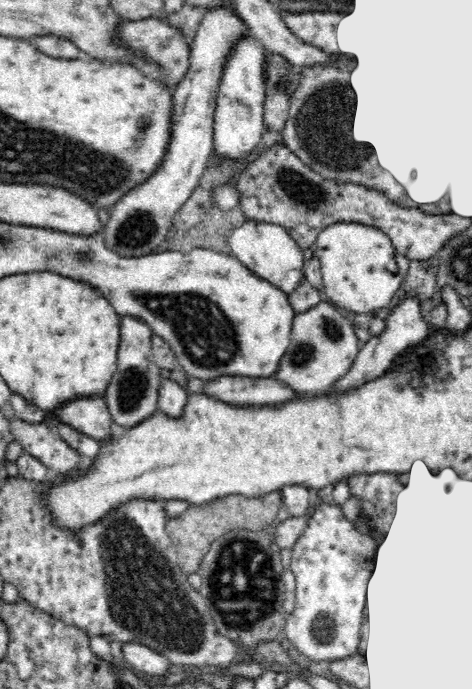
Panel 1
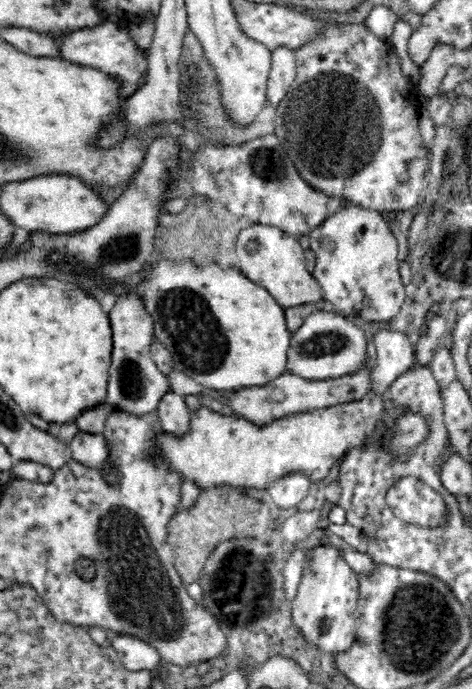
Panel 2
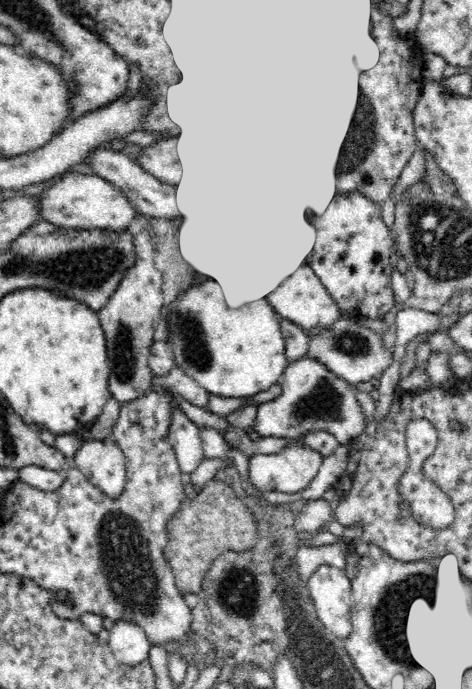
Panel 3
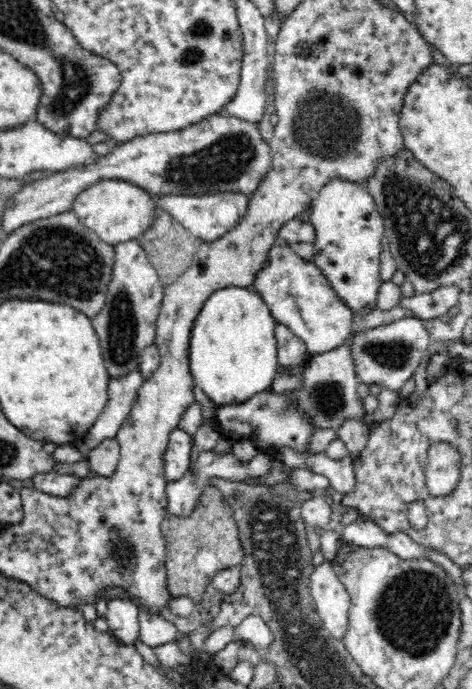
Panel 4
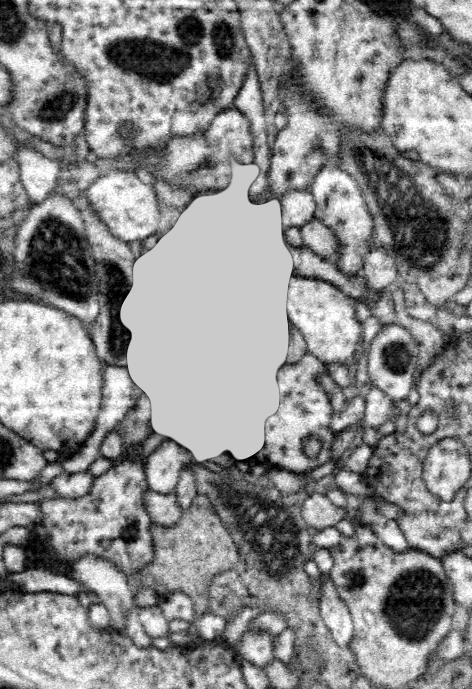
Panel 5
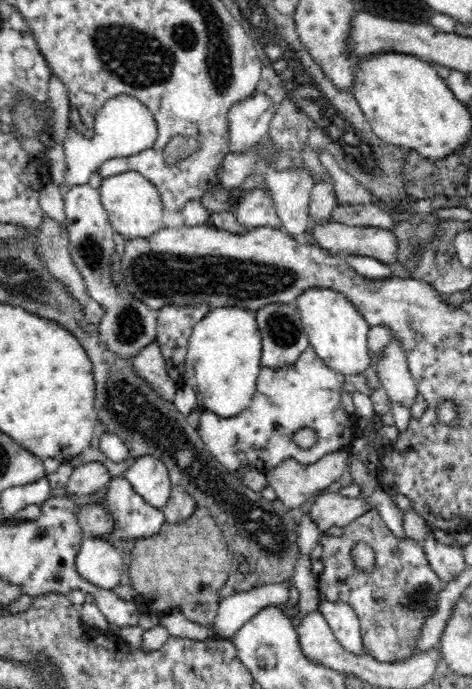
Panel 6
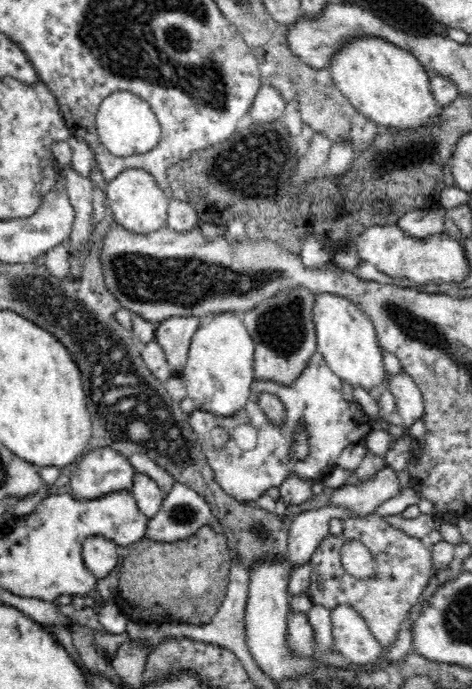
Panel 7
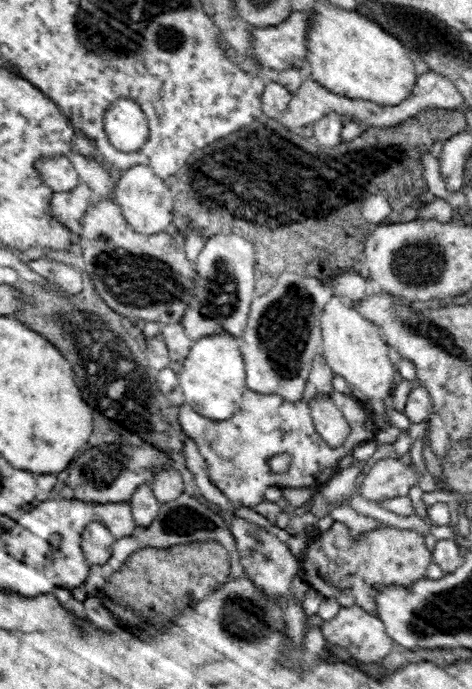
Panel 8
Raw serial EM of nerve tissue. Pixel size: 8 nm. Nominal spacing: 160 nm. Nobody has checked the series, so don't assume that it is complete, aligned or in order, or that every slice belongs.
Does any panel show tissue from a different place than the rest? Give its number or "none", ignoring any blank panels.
none

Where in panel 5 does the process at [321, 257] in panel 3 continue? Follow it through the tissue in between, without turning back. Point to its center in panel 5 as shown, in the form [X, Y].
[340, 205]

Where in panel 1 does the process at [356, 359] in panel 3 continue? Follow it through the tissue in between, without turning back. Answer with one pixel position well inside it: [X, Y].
[323, 347]

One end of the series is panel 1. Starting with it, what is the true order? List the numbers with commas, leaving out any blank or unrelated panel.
1, 2, 3, 4, 5, 6, 7, 8

